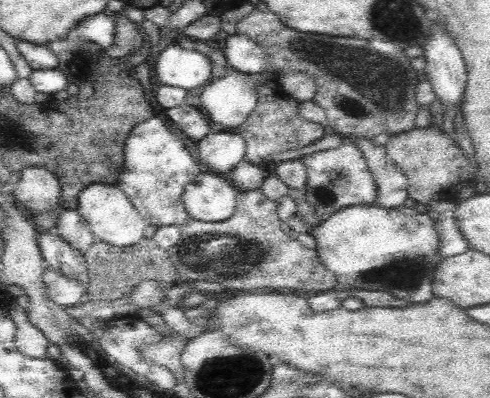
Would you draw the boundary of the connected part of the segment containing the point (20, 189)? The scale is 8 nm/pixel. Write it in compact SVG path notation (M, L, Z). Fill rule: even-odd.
M26 167L20 172L19 181L14 184L12 200L31 212L44 212L59 206L61 186L58 177L44 167Z

